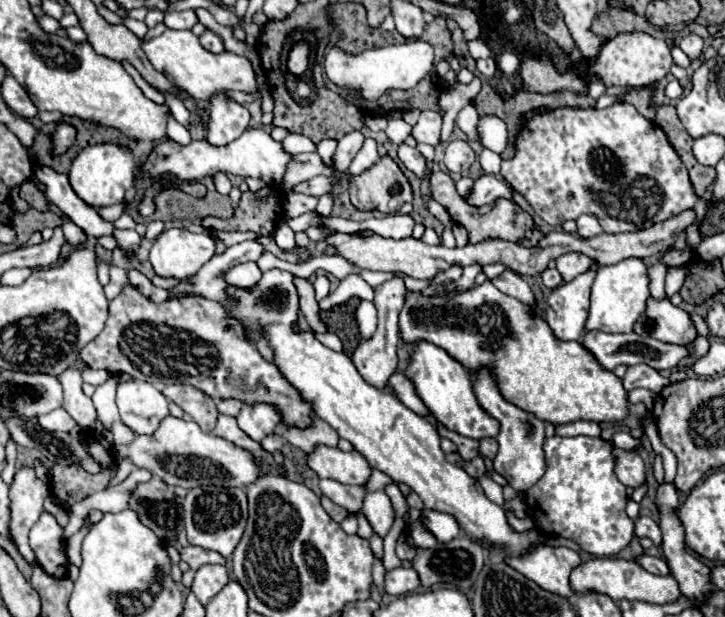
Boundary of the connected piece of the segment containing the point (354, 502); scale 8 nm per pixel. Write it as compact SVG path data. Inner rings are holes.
M321 480L321 492L333 500L335 504L339 504L341 508L345 508L349 514L361 514L363 508L363 500L367 490L363 486L347 486L335 480Z

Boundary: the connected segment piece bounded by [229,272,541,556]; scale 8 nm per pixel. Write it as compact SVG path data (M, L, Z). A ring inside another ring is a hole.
M265 272L257 288L241 290L239 296L241 304L229 304L229 312L243 320L247 336L253 340L259 326L267 330L269 342L275 348L275 364L285 378L313 404L315 414L327 420L341 438L349 440L373 468L385 472L395 482L407 482L427 508L453 514L473 540L487 540L491 546L503 544L511 556L519 556L519 552L527 552L531 544L541 542L535 530L523 534L513 532L507 524L505 512L485 496L479 482L463 468L447 462L441 450L441 438L433 424L411 412L393 394L367 384L349 356L325 348L313 332L295 334L291 330L299 312L293 274Z

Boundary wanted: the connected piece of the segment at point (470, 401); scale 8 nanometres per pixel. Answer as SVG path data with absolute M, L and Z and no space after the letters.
M419 342L411 354L409 368L405 370L405 374L413 380L417 394L421 396L425 406L449 430L455 430L455 432L475 438L475 440L499 434L501 424L493 416L489 416L477 402L477 396L473 392L473 380L471 380L469 372L457 360L453 360L443 348L429 344L429 342Z

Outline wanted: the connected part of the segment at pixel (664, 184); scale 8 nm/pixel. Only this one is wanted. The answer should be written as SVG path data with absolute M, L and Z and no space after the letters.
M625 102L613 104L605 110L557 108L533 116L519 134L515 158L503 160L501 176L547 224L555 228L565 220L577 220L583 214L591 214L609 234L637 232L677 216L679 212L693 208L697 202L697 194L687 178L687 168L667 142L665 132Z

